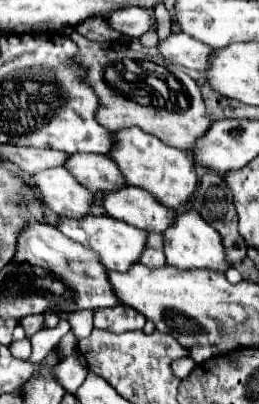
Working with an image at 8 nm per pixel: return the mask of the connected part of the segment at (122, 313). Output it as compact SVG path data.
M127 306L95 310L95 326L111 330L111 332L139 330L145 326L145 322L147 322L147 318L143 314L139 314L135 308L127 308Z

